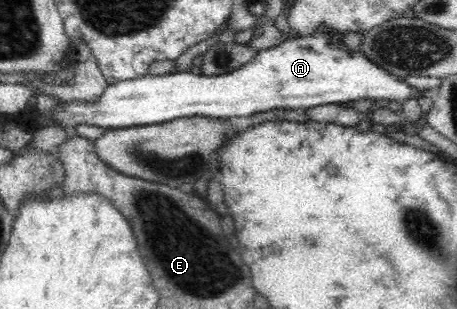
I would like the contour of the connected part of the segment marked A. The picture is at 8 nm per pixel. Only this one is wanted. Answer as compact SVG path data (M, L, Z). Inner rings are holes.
M316 33L305 37L288 39L278 46L256 53L245 66L228 74L206 77L191 72L168 73L163 76L144 75L142 78L123 80L108 85L99 101L91 105L63 102L55 115L55 124L72 129L77 124L91 124L107 129L127 129L130 127L152 126L172 122L179 118L211 117L232 118L232 116L252 116L261 112L278 109L307 109L327 104L344 104L364 98L371 100L391 100L404 102L406 98L417 98L418 92L412 91L398 77L380 69L380 66L368 61L360 49L349 53L342 46L342 37L334 33Z

